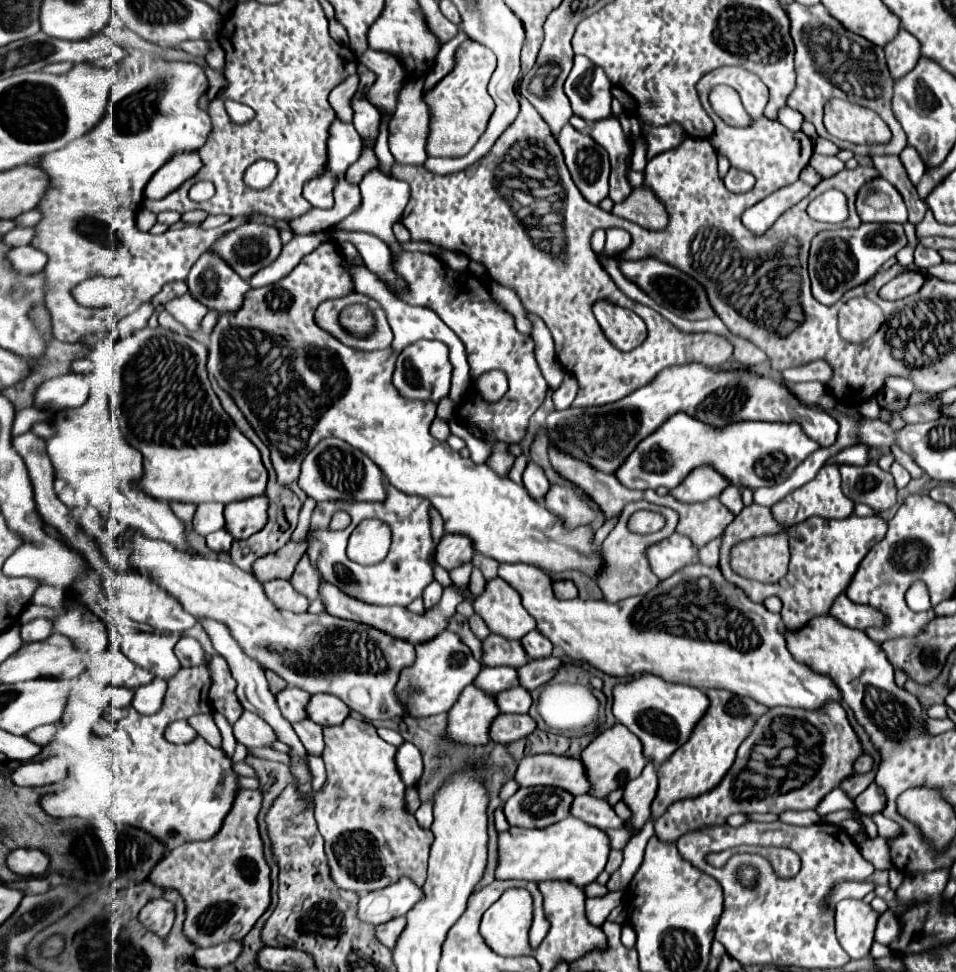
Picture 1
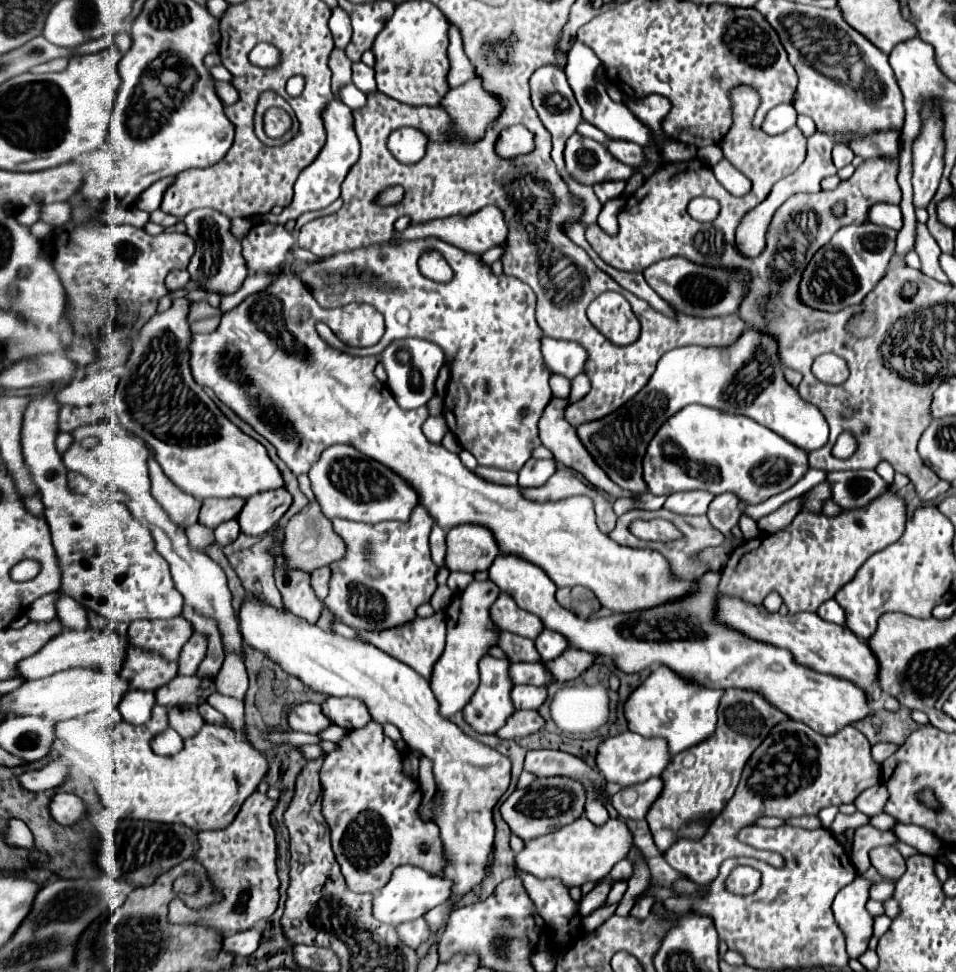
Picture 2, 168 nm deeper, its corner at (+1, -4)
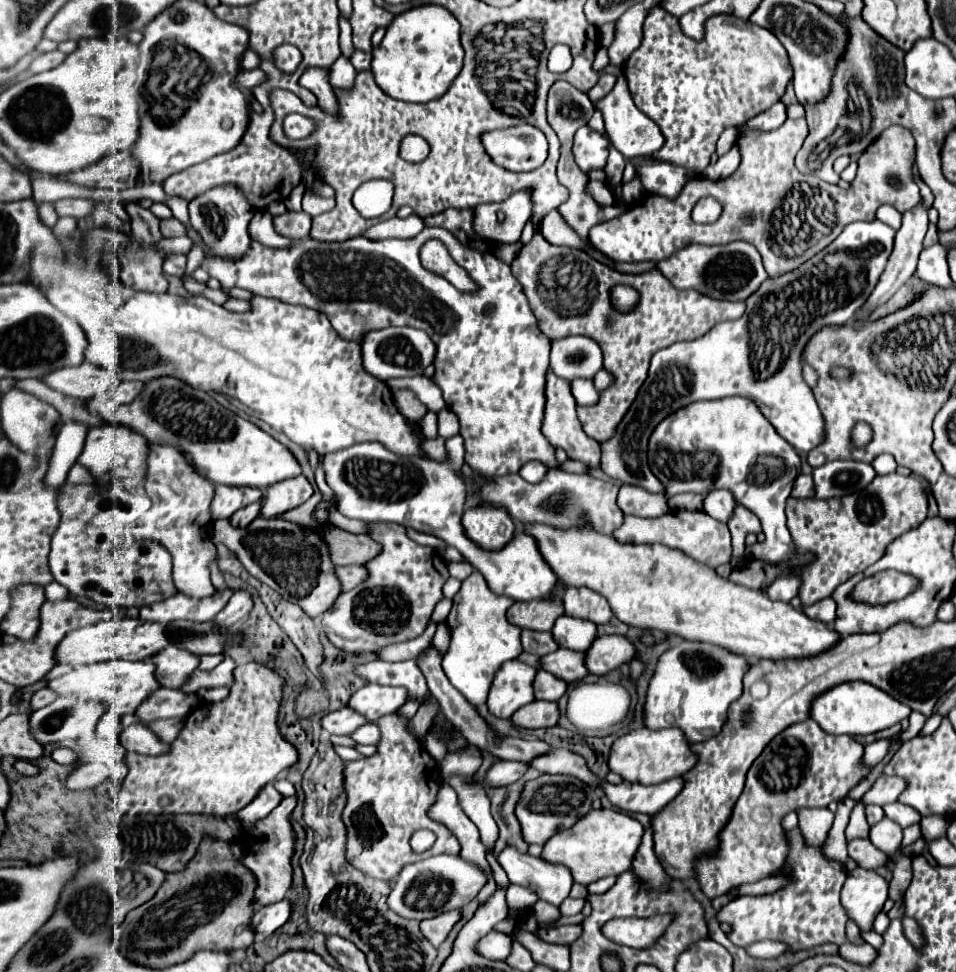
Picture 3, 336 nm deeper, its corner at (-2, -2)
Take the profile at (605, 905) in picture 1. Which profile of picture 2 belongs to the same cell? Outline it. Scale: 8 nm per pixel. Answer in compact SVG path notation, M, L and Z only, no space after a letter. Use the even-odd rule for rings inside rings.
M603 878L601 882L595 884L595 888L591 890L591 894L587 894L583 900L580 900L579 914L581 916L589 916L593 910L605 906L605 900L611 890L611 880L613 878Z

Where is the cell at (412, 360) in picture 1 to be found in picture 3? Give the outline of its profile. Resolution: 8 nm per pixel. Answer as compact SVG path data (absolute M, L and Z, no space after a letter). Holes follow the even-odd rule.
M384 328L368 332L362 342L364 368L376 378L386 380L394 376L418 376L428 368L436 358L436 344L432 338L418 328Z

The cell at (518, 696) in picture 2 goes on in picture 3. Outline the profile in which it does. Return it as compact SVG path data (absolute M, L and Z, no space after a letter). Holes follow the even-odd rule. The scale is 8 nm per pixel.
M538 670L536 678L534 678L534 696L536 700L546 700L546 702L556 702L564 692L566 692L566 682L558 680L556 676L544 672L544 670Z

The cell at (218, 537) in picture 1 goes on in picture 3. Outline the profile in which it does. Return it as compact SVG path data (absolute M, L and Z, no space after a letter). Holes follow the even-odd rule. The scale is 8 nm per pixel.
M254 502L252 506L246 506L244 510L238 510L236 514L232 514L230 524L236 528L246 528L248 522L252 522L258 514L260 514L260 502Z

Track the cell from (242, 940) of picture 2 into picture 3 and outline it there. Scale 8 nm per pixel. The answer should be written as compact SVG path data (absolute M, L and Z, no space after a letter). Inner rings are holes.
M288 900L270 904L270 906L262 906L254 912L252 916L252 930L256 936L272 936L290 916L290 904Z

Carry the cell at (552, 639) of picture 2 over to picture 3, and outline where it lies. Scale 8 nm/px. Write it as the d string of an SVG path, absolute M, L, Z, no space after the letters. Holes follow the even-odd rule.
M564 614L556 620L552 628L552 636L560 648L584 652L596 638L596 624L582 620L582 618L568 618Z

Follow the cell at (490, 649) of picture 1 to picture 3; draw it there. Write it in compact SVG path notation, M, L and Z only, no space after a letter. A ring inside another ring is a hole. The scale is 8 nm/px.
M522 630L522 648L524 652L536 656L544 656L558 650L550 632L534 632L534 630Z

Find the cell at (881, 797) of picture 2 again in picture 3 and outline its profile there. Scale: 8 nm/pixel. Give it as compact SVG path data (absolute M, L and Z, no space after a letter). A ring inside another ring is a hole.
M882 774L882 776L872 784L872 788L864 794L862 800L864 800L866 806L868 806L868 804L886 806L886 804L890 804L890 802L896 802L904 788L906 788L906 784L904 784L902 778Z

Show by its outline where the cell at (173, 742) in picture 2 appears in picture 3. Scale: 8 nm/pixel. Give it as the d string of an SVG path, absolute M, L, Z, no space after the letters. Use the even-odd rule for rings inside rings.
M132 724L128 726L124 732L122 732L122 744L124 748L132 750L132 752L140 752L140 754L152 754L152 756L158 756L158 754L168 754L170 752L170 744L160 740L160 736L150 730L148 726L144 724Z

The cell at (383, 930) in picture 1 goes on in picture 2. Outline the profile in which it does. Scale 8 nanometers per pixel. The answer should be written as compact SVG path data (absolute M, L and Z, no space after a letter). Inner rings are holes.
M425 918L399 924L397 932L399 938L411 948L419 948L421 944L425 944L425 940L429 940L429 924L425 924Z

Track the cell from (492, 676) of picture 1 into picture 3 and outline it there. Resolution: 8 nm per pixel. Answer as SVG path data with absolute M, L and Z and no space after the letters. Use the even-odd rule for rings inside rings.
M558 648L556 652L542 656L540 658L540 670L550 672L564 682L576 682L588 674L588 670L584 666L584 654L564 650L564 648Z

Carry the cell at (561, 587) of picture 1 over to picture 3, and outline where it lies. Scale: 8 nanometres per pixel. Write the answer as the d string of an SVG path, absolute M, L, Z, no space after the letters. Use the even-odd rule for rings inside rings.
M566 588L562 602L566 614L574 618L584 618L594 624L604 624L612 618L606 598L590 588Z

